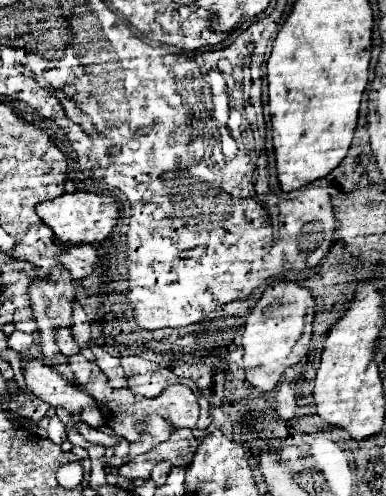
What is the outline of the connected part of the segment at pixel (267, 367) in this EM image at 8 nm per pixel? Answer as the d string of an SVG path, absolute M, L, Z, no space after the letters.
M278 282L274 284L274 290L276 292L272 294L272 298L276 306L260 298L256 306L250 308L242 334L246 380L262 392L276 388L284 370L298 364L306 356L314 320L314 296L310 290L298 286L296 282Z

